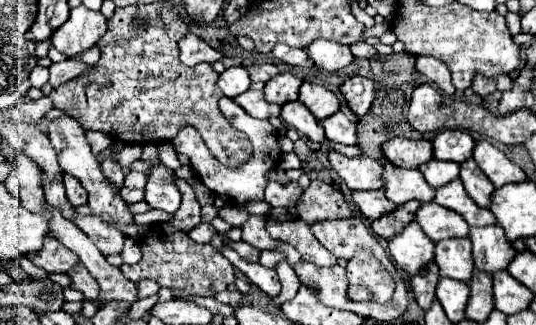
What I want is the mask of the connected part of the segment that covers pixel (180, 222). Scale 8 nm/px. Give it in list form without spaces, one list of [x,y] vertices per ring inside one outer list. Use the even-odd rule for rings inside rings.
[[[176,177],[174,185],[178,185],[178,189],[182,193],[182,205],[174,213],[170,225],[176,231],[190,231],[200,223],[200,205],[198,205],[198,201],[194,197],[194,191],[192,191],[192,187],[190,187],[190,183],[186,179]]]

